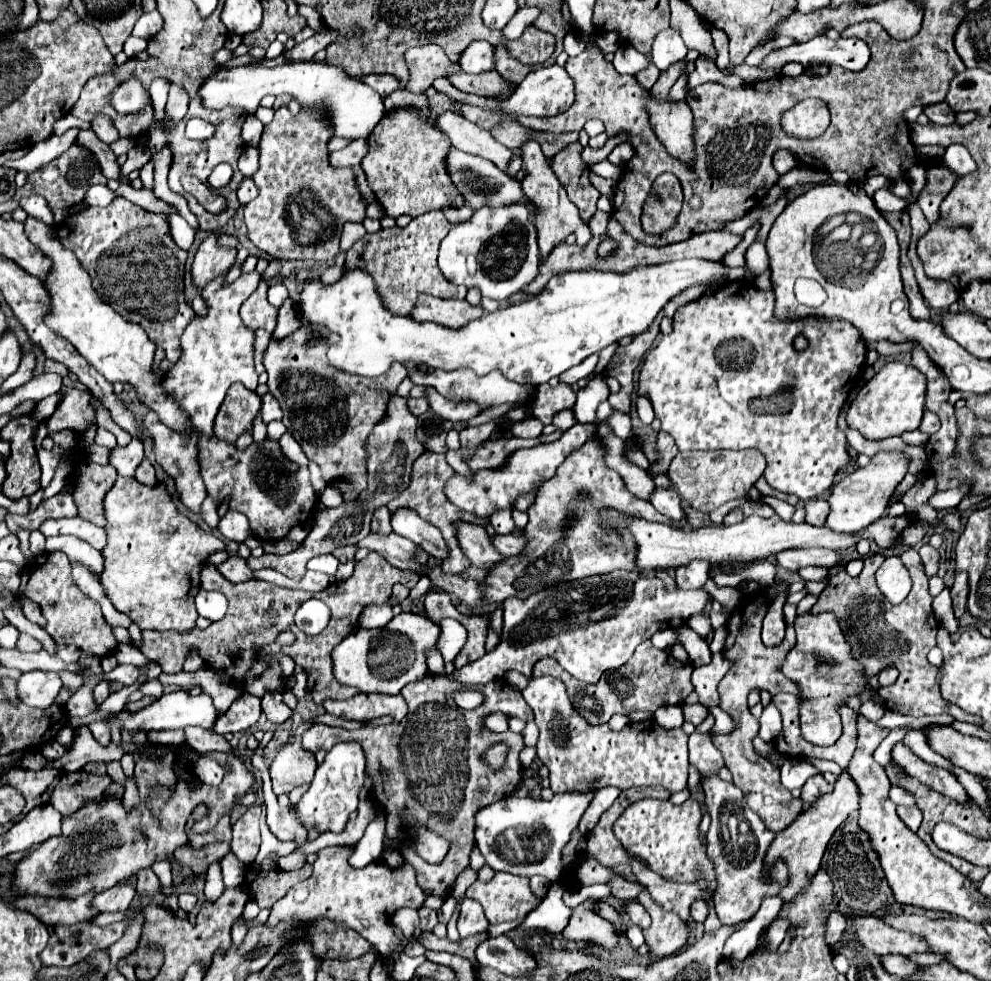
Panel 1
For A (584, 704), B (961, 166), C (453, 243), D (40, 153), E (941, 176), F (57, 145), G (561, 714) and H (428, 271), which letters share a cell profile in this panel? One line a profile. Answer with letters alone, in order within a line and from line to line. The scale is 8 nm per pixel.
A
B
C
D F
E
G
H

